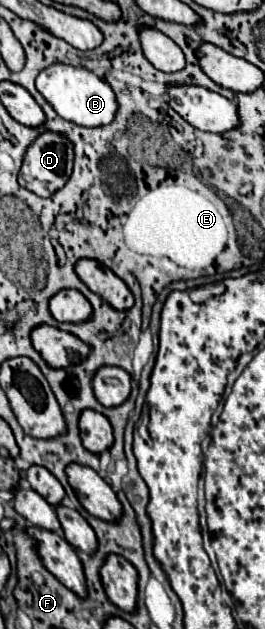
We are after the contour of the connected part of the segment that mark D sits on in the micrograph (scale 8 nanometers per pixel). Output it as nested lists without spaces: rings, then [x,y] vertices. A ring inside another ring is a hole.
[[[46,131],[42,133],[26,151],[26,157],[24,157],[24,163],[22,163],[22,169],[20,169],[20,175],[18,175],[18,183],[40,195],[40,197],[50,197],[54,195],[60,187],[64,187],[64,183],[68,181],[70,177],[70,169],[72,169],[72,161],[74,161],[74,151],[72,151],[72,143],[60,135],[60,133],[52,133],[52,131]]]

